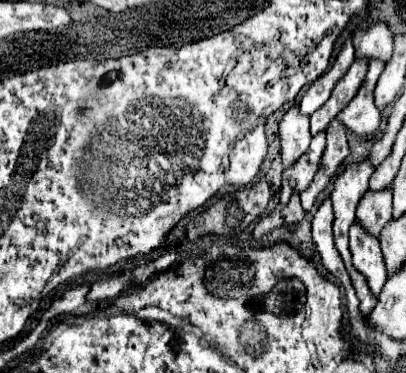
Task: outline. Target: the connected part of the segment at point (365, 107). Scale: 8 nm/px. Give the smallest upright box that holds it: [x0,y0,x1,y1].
[338,60,384,140]

